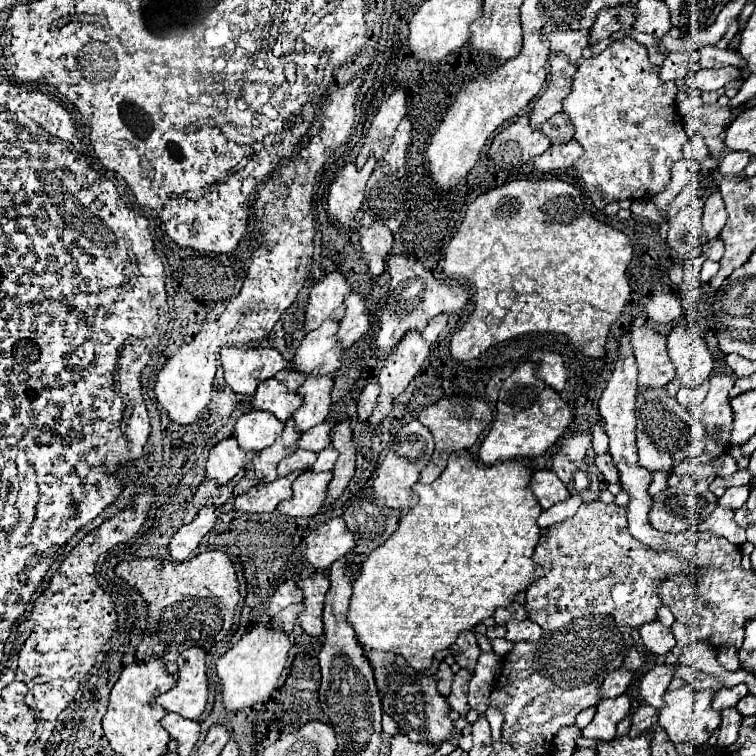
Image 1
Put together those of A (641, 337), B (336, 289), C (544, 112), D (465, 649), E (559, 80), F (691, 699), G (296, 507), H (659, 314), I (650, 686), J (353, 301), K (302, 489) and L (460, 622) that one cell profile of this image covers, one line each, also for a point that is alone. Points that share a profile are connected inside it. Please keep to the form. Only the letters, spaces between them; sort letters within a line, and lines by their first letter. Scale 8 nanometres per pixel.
A
B
C E
D
F
G K
H
I
J
L

